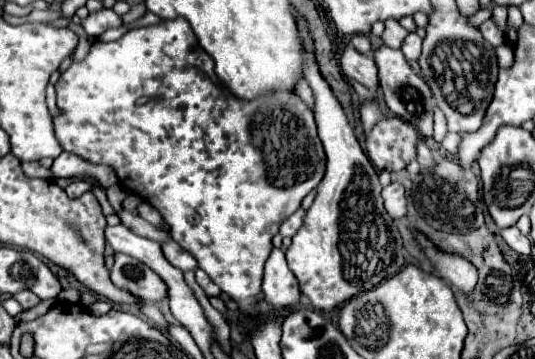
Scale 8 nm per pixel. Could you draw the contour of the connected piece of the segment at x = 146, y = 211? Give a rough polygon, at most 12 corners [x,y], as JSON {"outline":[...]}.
{"outline":[[145,200],[138,205],[138,214],[150,224],[162,228],[162,216]]}

